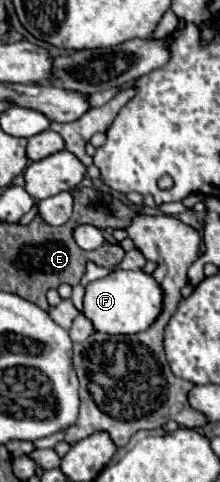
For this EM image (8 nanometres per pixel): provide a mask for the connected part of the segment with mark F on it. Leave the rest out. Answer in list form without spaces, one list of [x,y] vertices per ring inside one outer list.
[[[141,269],[113,271],[107,277],[93,281],[85,287],[83,315],[93,321],[95,331],[109,335],[133,335],[149,329],[163,311],[161,285]]]

